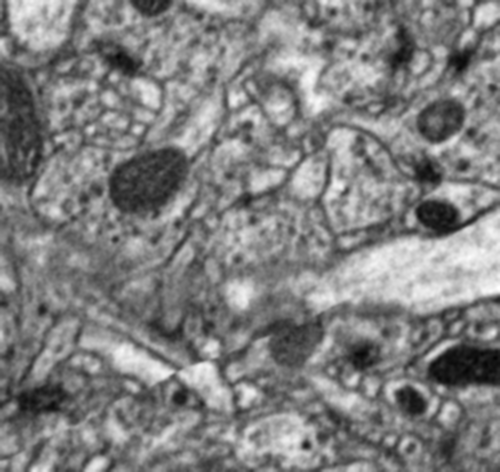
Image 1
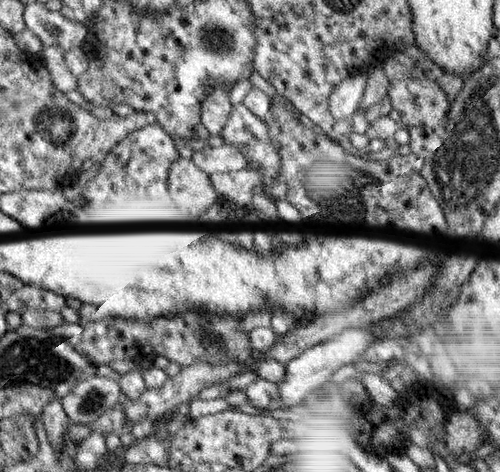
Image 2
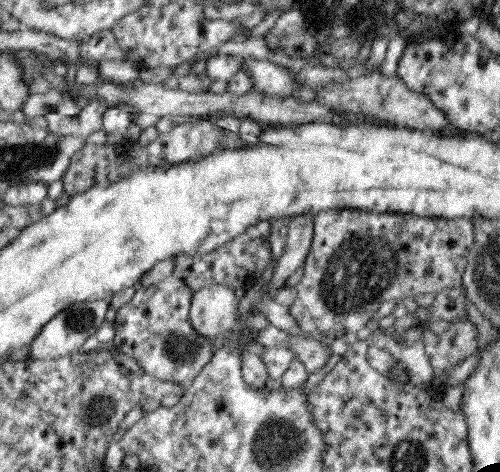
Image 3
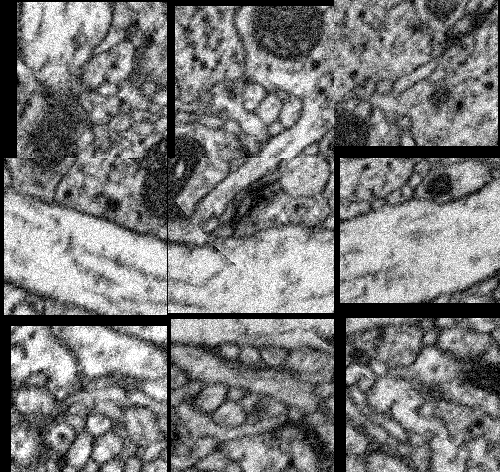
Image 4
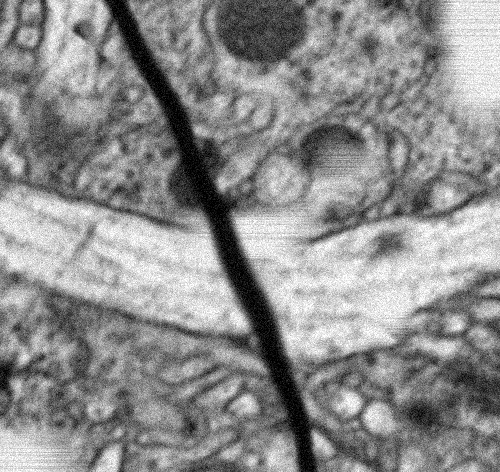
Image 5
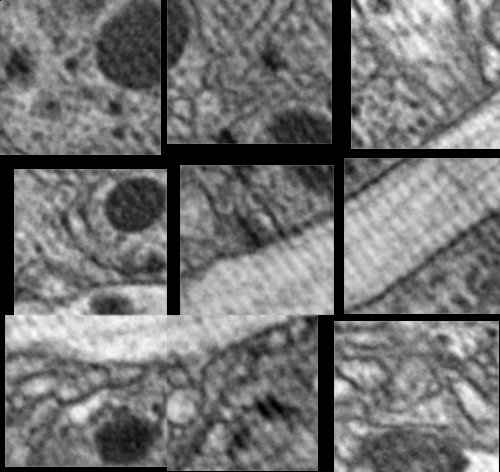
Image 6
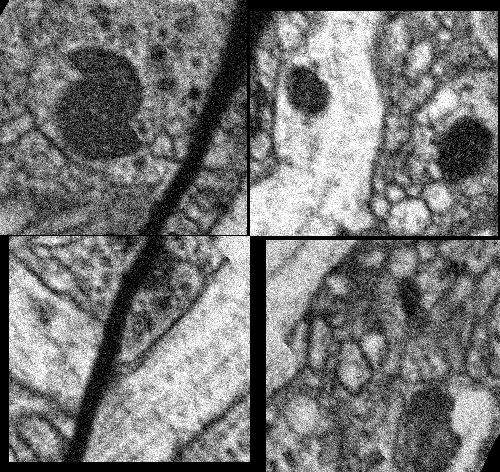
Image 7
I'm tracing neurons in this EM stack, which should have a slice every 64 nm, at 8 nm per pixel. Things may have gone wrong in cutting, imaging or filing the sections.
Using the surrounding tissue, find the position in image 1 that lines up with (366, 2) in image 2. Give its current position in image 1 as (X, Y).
(128, 2)

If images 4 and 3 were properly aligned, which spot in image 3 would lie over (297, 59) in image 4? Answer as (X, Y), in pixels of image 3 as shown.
(261, 419)

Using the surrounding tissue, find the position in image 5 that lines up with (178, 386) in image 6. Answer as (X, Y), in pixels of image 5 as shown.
(338, 381)

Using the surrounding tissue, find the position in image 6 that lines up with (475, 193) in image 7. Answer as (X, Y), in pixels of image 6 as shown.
(166, 459)

